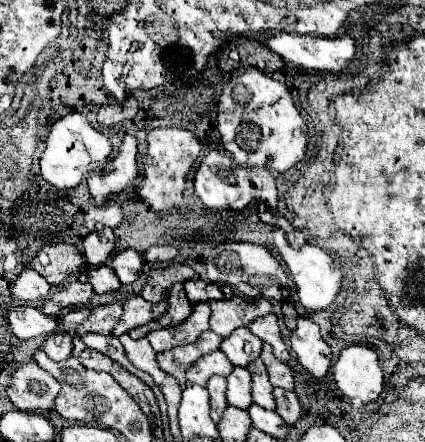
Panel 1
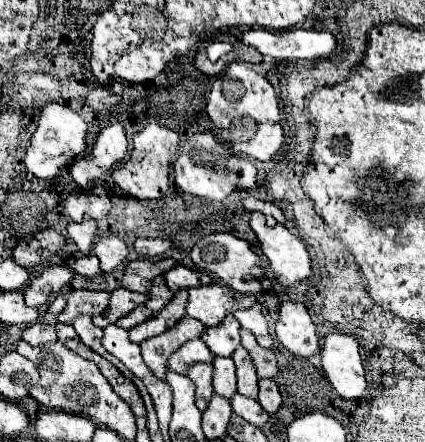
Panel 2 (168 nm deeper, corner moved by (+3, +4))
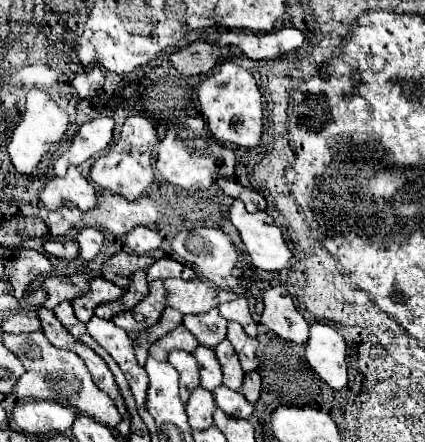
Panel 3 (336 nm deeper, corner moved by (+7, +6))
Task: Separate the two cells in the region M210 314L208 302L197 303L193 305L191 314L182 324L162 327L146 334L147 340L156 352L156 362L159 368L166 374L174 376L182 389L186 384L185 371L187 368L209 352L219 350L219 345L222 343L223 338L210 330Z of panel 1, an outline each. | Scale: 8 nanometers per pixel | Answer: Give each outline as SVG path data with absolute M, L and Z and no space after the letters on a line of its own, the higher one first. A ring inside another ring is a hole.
M208 302L193 305L191 314L182 324L162 327L146 334L156 353L175 348L183 344L190 344L198 340L202 332L209 331L211 310Z
M209 329L209 331L202 332L199 339L190 344L175 346L175 348L156 353L156 362L163 372L174 376L178 380L179 387L184 389L187 368L209 352L219 350L222 340L222 337Z

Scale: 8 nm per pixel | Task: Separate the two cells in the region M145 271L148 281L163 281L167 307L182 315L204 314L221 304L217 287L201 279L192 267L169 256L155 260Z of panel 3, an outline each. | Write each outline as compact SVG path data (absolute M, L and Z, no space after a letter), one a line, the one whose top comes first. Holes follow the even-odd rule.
M169 256L155 260L145 271L148 281L164 281L168 278L189 280L198 277L192 267L181 264Z
M196 277L194 279L170 279L163 281L165 288L165 303L167 307L178 310L178 312L185 314L204 314L212 308L217 308L221 304L221 300L218 300L220 290L217 287L211 285L211 283Z

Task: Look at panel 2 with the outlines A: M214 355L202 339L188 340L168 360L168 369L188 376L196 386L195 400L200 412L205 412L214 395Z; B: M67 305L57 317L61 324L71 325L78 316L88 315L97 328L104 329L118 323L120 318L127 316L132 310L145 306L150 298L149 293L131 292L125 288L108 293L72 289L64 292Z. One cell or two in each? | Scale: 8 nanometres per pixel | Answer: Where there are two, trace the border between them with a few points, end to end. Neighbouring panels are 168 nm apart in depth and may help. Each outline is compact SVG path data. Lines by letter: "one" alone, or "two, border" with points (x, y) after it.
A: two, border (211, 365), (202, 362), (194, 363), (185, 375)
B: two, border (110, 293), (109, 303), (105, 310), (92, 317)

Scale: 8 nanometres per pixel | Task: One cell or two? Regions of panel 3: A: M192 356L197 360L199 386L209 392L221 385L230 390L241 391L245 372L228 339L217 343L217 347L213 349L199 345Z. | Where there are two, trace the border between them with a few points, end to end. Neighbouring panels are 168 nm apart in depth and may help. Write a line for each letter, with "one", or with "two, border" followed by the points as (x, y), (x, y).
A: two, border (213, 349), (216, 361), (220, 366), (223, 384)

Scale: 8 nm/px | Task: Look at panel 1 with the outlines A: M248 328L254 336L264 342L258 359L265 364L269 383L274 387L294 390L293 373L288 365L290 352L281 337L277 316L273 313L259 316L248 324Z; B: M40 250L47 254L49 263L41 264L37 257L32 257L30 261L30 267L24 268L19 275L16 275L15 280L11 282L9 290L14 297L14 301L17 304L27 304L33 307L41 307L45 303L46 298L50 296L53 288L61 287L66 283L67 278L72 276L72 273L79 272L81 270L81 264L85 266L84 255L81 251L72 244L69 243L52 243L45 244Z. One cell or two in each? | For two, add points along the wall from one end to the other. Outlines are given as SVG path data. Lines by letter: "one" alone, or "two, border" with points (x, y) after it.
A: two, border (264, 343), (267, 342), (271, 346), (272, 353), (280, 361), (287, 363)
B: two, border (29, 267), (32, 267), (53, 287)

